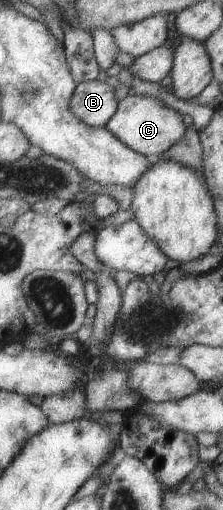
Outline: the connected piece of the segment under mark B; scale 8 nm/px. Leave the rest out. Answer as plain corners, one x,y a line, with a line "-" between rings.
98,80
79,82
69,101
71,113
90,126
106,127
115,115
118,101
115,89

